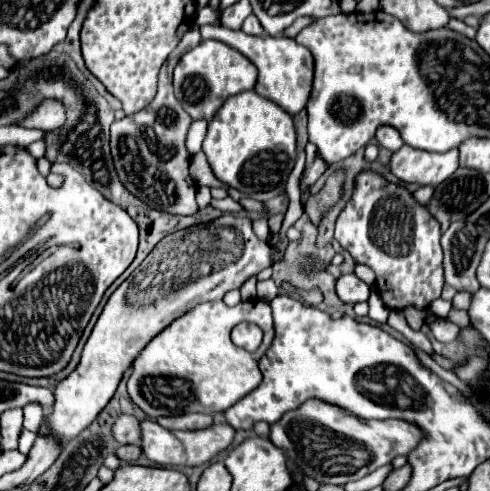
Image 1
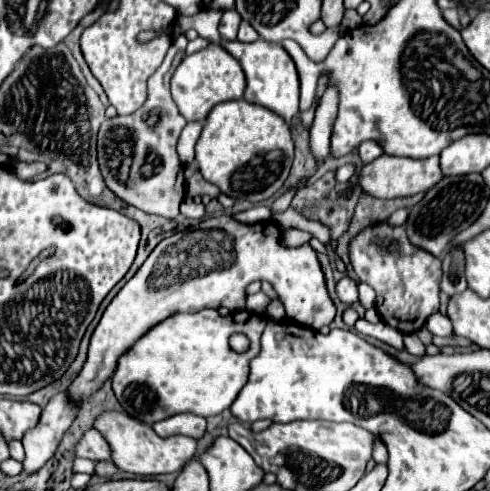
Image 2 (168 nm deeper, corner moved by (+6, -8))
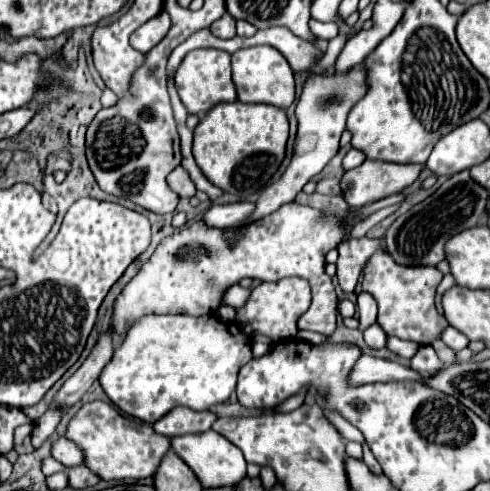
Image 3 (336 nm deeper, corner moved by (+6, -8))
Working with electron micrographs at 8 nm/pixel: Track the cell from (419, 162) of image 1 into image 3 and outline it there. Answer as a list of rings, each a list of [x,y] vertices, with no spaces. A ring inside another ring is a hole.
[[[366,160],[358,168],[348,170],[344,174],[344,178],[340,180],[340,186],[342,186],[342,194],[344,194],[346,202],[352,208],[360,208],[360,206],[366,206],[370,202],[376,202],[376,200],[382,200],[386,196],[402,192],[404,188],[408,188],[410,184],[414,184],[418,180],[422,170],[424,170],[424,164],[394,164],[394,162]]]

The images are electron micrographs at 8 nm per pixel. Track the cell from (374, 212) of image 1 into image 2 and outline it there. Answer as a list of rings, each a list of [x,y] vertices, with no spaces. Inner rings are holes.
[[[380,222],[378,226],[366,228],[352,240],[350,260],[358,280],[376,290],[376,310],[382,320],[398,332],[414,334],[426,324],[428,316],[438,312],[442,262],[422,248],[414,248],[402,226],[392,228]]]

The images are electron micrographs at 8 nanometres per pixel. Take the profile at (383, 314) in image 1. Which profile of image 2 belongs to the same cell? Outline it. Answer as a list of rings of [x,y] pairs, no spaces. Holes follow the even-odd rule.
[[[360,318],[360,320],[354,324],[354,328],[356,328],[356,332],[358,332],[358,334],[372,336],[372,338],[376,338],[376,340],[382,340],[382,342],[390,344],[390,346],[392,346],[392,348],[396,348],[396,350],[404,350],[402,332],[398,332],[398,330],[390,328],[390,326],[388,326],[388,324],[384,324],[384,322],[370,324],[370,322],[366,322],[364,318]]]

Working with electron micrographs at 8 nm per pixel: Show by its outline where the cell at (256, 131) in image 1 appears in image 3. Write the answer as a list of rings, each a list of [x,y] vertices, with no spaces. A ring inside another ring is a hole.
[[[222,102],[214,106],[194,130],[194,158],[202,174],[220,190],[246,200],[260,192],[286,158],[286,112],[268,104]]]

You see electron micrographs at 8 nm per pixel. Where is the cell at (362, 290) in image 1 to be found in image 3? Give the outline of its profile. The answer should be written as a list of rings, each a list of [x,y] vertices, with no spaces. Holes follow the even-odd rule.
[[[360,238],[360,240],[344,240],[338,246],[338,284],[340,288],[350,294],[354,292],[356,284],[358,284],[358,276],[360,270],[364,268],[366,260],[372,256],[372,252],[376,252],[382,246],[382,238]]]

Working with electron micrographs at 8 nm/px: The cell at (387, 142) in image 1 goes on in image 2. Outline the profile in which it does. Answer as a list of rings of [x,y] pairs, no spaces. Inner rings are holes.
[[[362,142],[358,146],[358,154],[360,154],[360,160],[366,164],[366,162],[376,160],[378,156],[382,156],[382,148],[376,142]]]

